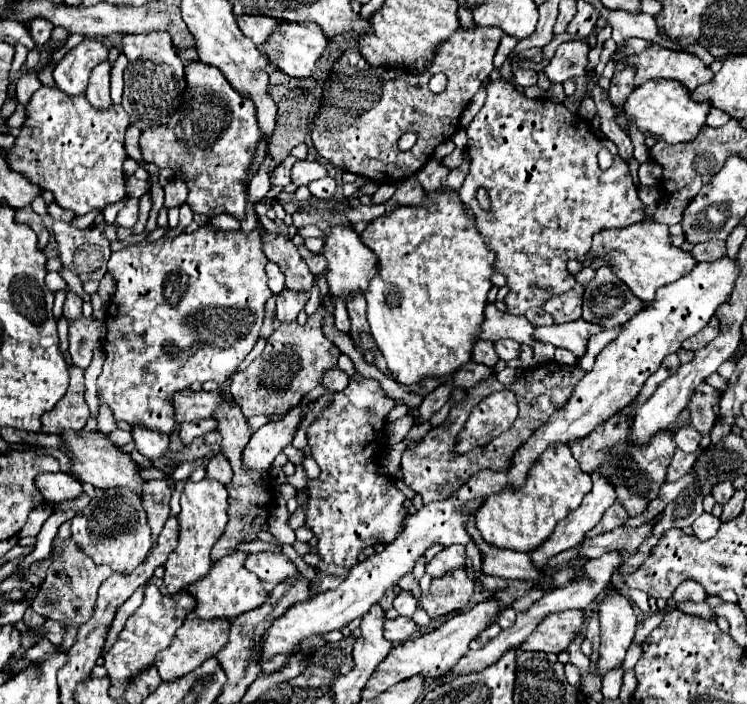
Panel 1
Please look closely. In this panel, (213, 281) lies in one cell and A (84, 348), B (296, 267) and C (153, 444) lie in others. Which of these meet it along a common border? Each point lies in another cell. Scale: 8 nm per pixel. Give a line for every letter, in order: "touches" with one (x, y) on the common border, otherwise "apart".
A: touches (105, 333)
B: touches (262, 249)
C: touches (151, 429)

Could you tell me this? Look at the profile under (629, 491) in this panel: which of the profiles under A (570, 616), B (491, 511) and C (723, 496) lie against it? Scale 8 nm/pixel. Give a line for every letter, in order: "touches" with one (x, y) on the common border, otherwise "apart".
A: apart
B: touches (577, 461)
C: apart

